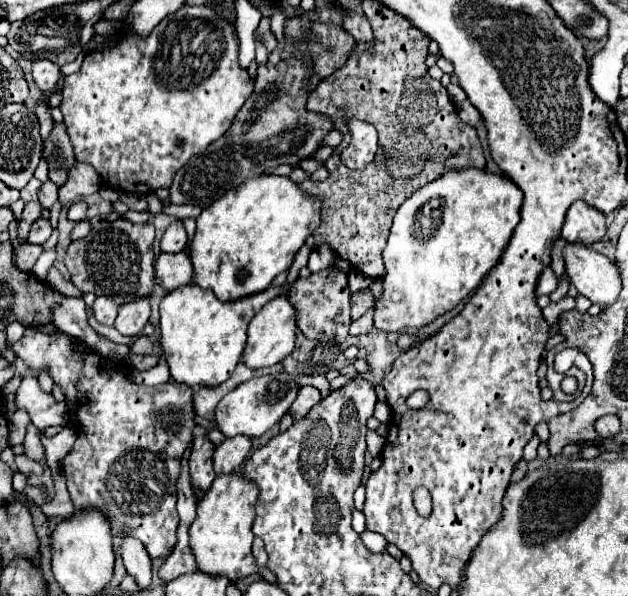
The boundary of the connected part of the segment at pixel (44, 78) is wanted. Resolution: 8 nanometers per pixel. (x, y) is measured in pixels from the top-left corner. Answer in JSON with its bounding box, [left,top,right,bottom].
[33,59,61,91]

